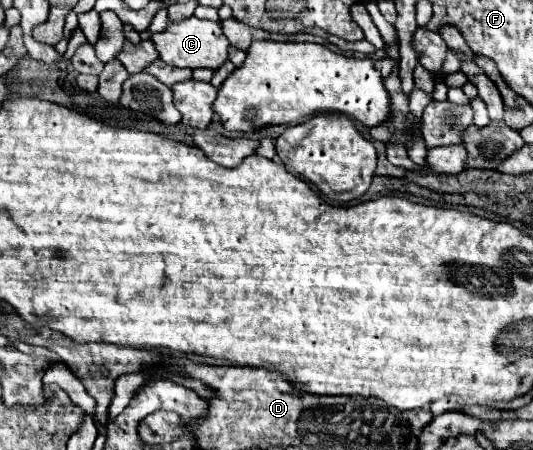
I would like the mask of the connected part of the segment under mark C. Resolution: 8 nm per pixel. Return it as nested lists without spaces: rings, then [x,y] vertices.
[[[189,17],[179,23],[169,23],[163,33],[153,35],[151,39],[159,51],[161,61],[165,61],[167,65],[189,69],[207,67],[215,71],[229,59],[229,39],[223,35],[221,23],[217,21],[203,21],[197,17]]]

